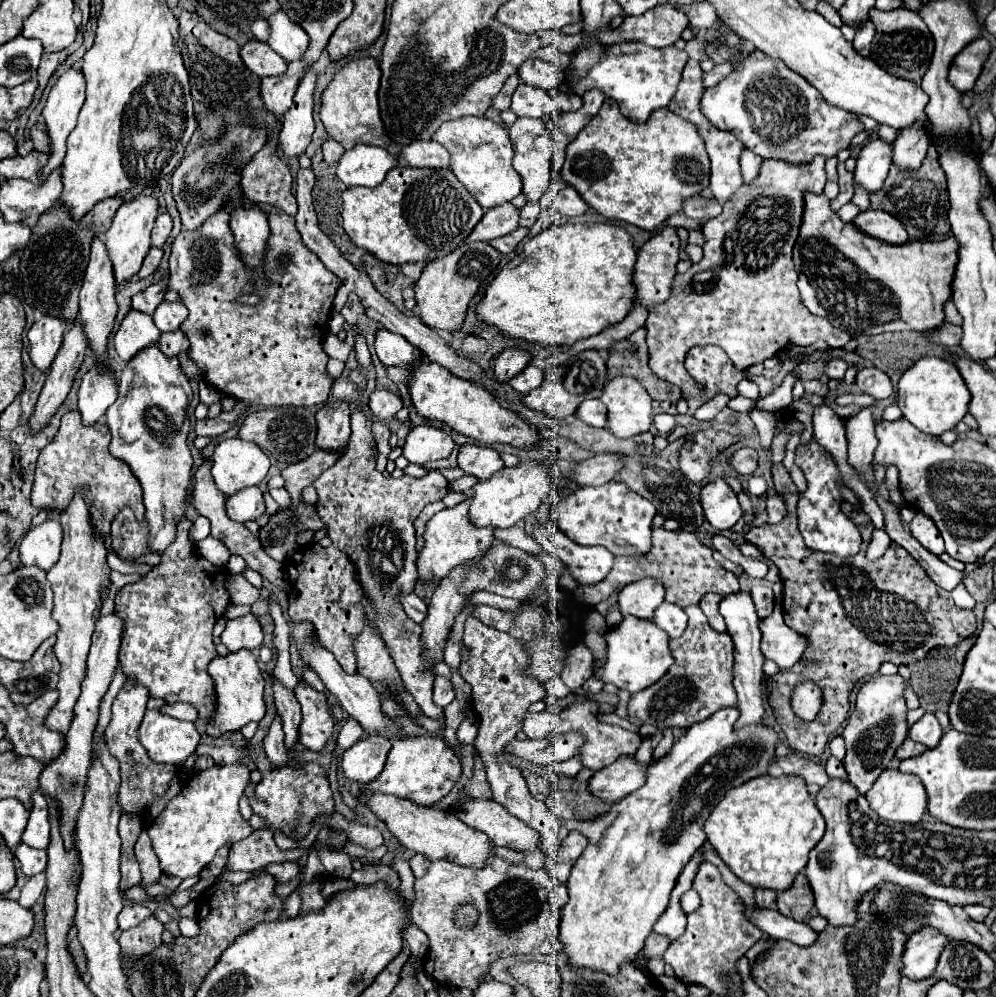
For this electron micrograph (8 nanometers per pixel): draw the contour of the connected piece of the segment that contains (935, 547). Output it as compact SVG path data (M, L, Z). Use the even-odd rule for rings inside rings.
M915 512L915 518L911 520L911 534L921 542L923 548L933 552L935 556L941 556L945 552L943 548L943 538L939 536L939 530L935 528L935 522L925 516L923 512Z

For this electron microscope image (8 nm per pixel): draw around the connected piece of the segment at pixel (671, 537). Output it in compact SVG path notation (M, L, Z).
M655 526L653 528L653 548L647 554L615 558L611 576L607 576L603 584L593 584L591 588L579 588L579 596L583 596L583 602L587 606L595 606L607 600L617 588L623 588L631 582L641 580L641 576L659 580L665 586L665 600L681 608L699 604L699 600L707 592L715 592L719 596L729 596L729 594L739 592L739 580L713 560L711 546L705 546L703 542L699 542L691 532L671 532L661 526Z

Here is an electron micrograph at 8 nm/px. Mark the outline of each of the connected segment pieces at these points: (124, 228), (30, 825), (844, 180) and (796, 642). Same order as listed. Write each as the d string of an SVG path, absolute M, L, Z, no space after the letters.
M143 192L137 198L125 202L117 210L111 228L105 232L105 246L107 246L109 260L113 264L113 274L115 274L117 286L125 284L129 278L133 278L139 272L139 268L143 264L143 258L149 252L149 248L151 248L149 236L151 236L151 230L153 230L153 222L155 222L155 218L159 214L157 208L159 208L157 200L151 198L149 192Z
M41 792L33 794L33 810L23 832L23 844L31 848L47 848L49 844L49 804Z
M839 166L837 172L839 172L839 196L835 200L831 200L831 210L835 210L835 212L837 212L837 208L851 202L851 198L853 198L853 174L847 172L843 166Z
M779 606L773 610L771 616L759 622L759 630L763 634L763 656L777 662L779 668L791 668L797 660L801 660L807 648L807 640L783 622L783 612Z

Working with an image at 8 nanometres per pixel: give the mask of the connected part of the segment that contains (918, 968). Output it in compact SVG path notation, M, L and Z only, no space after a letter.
M923 926L921 930L913 932L903 952L903 976L911 980L929 978L935 972L935 966L947 942L949 938L933 926Z

